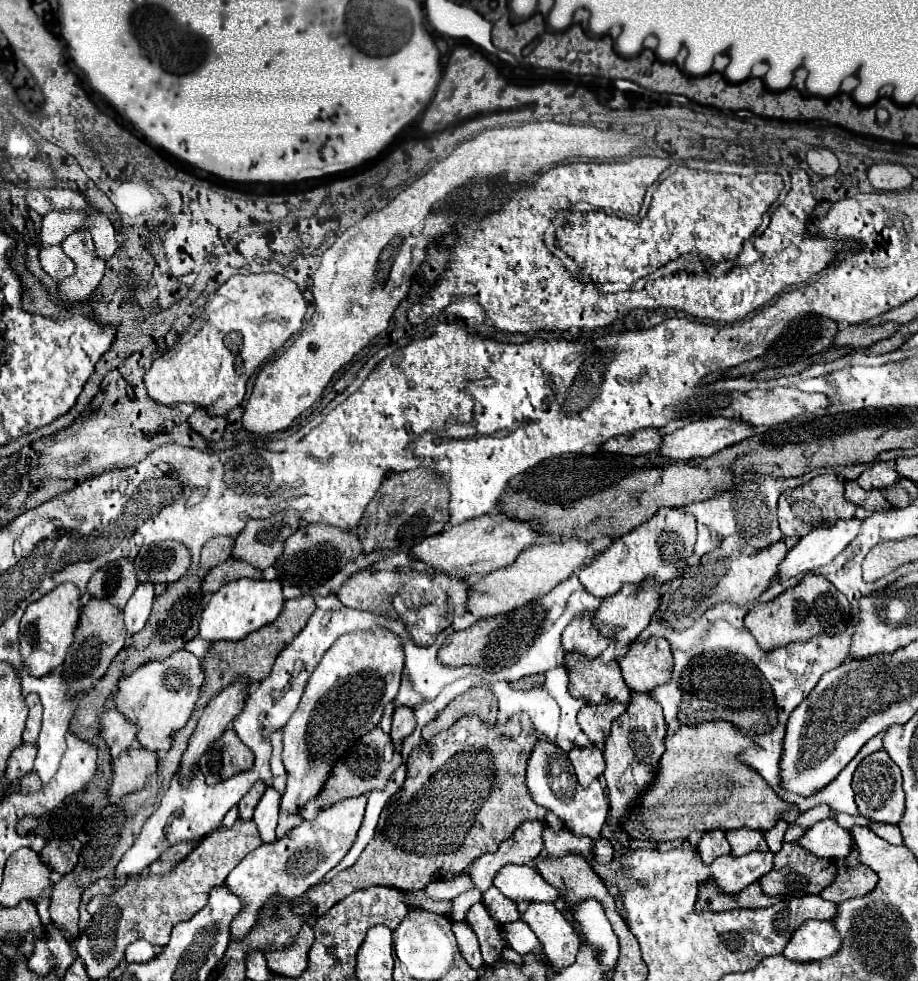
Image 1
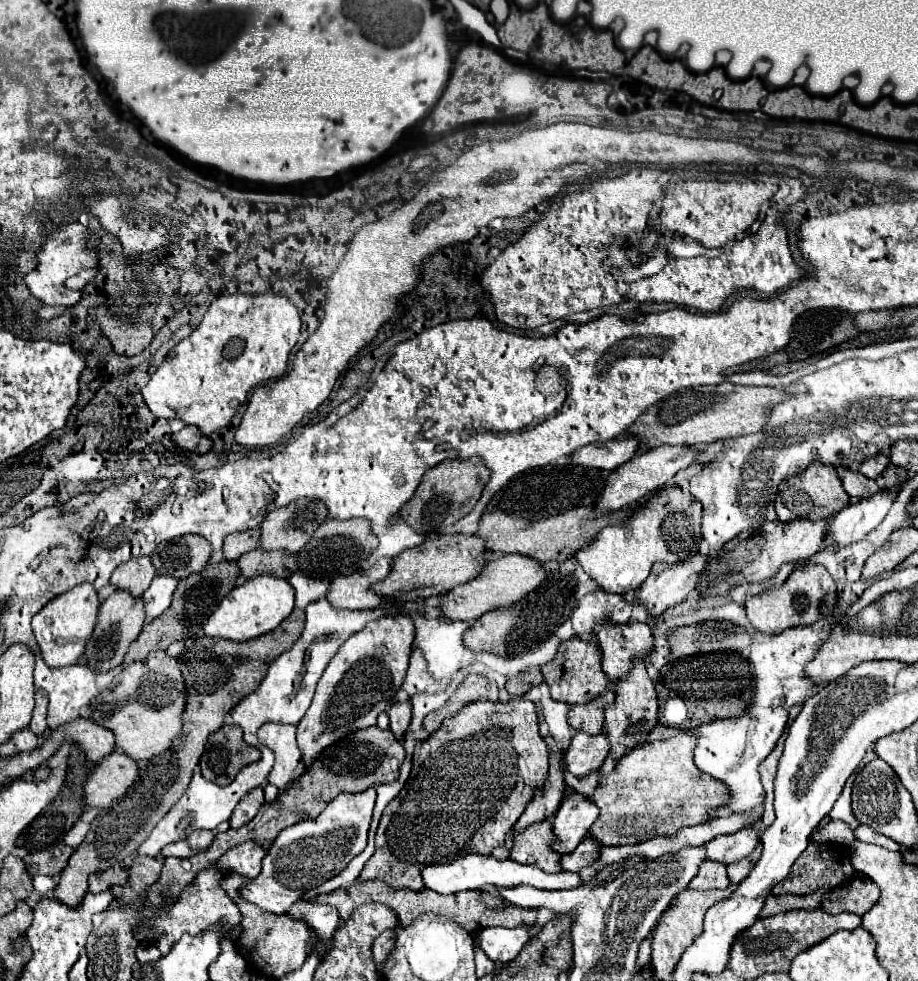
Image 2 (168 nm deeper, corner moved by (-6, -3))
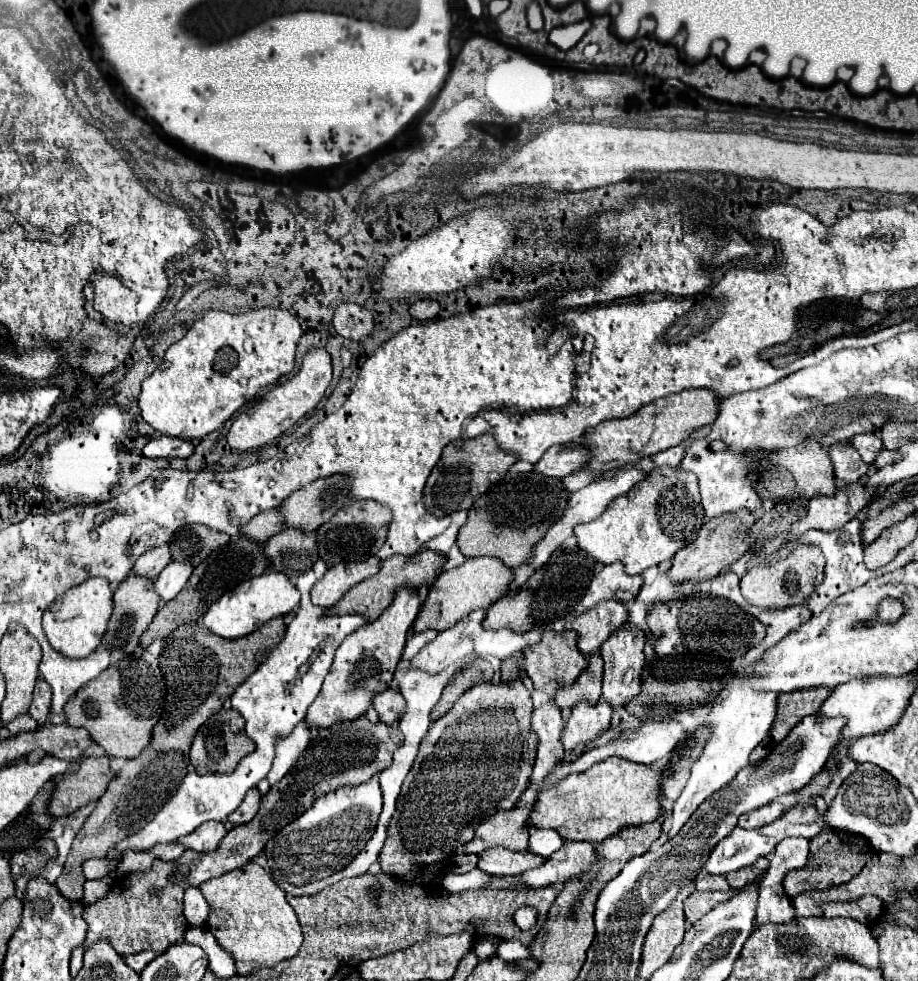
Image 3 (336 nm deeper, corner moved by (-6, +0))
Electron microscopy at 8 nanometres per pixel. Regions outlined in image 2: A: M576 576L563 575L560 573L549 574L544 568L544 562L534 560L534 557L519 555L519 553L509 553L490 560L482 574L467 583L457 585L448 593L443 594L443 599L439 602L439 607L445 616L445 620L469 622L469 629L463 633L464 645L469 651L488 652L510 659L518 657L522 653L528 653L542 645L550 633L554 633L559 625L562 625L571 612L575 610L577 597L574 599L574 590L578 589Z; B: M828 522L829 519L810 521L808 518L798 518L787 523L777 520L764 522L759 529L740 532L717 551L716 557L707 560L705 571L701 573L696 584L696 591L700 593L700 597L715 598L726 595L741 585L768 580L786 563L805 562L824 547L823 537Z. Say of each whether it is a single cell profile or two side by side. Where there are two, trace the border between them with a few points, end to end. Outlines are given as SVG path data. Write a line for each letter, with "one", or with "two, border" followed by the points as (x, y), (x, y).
A: two, border (549, 574), (532, 592), (515, 604), (490, 609), (470, 623)
B: one

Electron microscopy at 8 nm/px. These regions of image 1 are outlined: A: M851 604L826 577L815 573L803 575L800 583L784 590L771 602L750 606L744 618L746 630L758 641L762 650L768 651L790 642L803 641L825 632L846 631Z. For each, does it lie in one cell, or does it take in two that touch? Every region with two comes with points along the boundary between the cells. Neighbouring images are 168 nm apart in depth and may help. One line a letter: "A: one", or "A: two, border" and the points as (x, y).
A: one

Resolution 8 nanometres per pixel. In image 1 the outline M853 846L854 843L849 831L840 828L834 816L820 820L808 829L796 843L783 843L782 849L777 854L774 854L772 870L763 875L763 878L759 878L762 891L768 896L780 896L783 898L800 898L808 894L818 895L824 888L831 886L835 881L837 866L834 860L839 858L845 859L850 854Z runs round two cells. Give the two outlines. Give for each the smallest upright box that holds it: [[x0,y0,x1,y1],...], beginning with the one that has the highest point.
[[796,816,854,860],[759,843,837,898]]

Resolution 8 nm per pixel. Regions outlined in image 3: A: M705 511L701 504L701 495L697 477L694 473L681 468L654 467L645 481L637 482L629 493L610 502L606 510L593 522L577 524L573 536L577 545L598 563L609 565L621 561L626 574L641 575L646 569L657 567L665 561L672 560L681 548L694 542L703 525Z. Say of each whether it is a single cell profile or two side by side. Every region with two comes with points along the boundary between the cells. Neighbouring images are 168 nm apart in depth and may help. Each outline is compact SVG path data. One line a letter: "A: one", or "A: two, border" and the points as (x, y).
A: one

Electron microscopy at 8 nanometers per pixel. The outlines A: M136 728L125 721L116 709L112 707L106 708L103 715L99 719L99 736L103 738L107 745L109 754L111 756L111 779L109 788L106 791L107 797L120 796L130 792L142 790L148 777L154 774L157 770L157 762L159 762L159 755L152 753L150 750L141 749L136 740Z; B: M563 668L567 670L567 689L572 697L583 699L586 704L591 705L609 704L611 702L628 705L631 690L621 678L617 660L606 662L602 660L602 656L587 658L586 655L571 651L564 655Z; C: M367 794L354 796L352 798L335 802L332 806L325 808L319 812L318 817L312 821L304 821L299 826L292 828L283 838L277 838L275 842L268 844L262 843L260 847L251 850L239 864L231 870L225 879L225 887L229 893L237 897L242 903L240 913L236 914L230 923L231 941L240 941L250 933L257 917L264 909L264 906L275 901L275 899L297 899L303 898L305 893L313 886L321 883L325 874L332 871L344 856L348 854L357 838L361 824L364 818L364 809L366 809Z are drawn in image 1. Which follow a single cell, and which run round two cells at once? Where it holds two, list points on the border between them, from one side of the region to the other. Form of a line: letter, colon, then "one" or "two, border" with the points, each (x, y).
A: two, border (137, 746), (128, 747), (111, 759)
B: one
C: one

